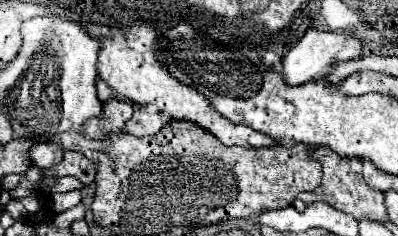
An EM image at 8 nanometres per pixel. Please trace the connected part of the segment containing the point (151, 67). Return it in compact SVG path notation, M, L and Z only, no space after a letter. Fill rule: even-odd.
M140 23L132 27L92 27L90 33L100 39L100 55L98 55L98 77L104 79L118 97L130 99L132 103L148 105L156 103L160 111L168 113L172 119L190 119L198 123L200 127L208 129L212 135L216 135L224 145L240 145L240 147L272 147L276 145L274 139L268 139L268 135L260 135L258 131L252 131L246 125L232 123L226 117L222 117L210 103L204 99L204 95L192 91L192 87L184 87L182 83L176 83L172 75L160 65L158 61L158 49L156 49L156 37L152 27Z

